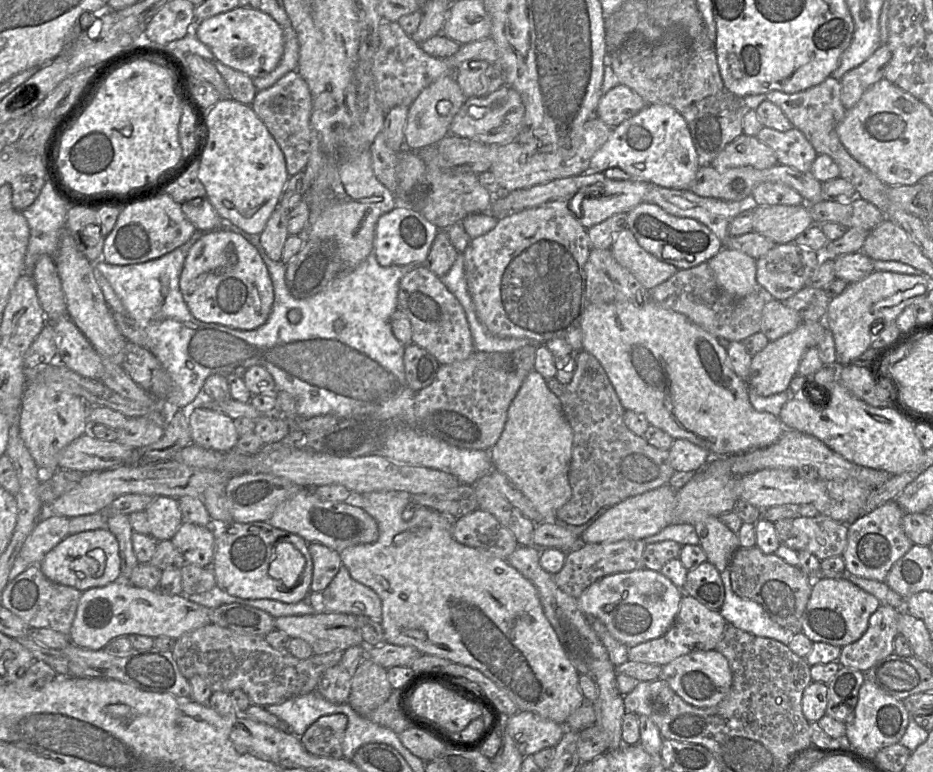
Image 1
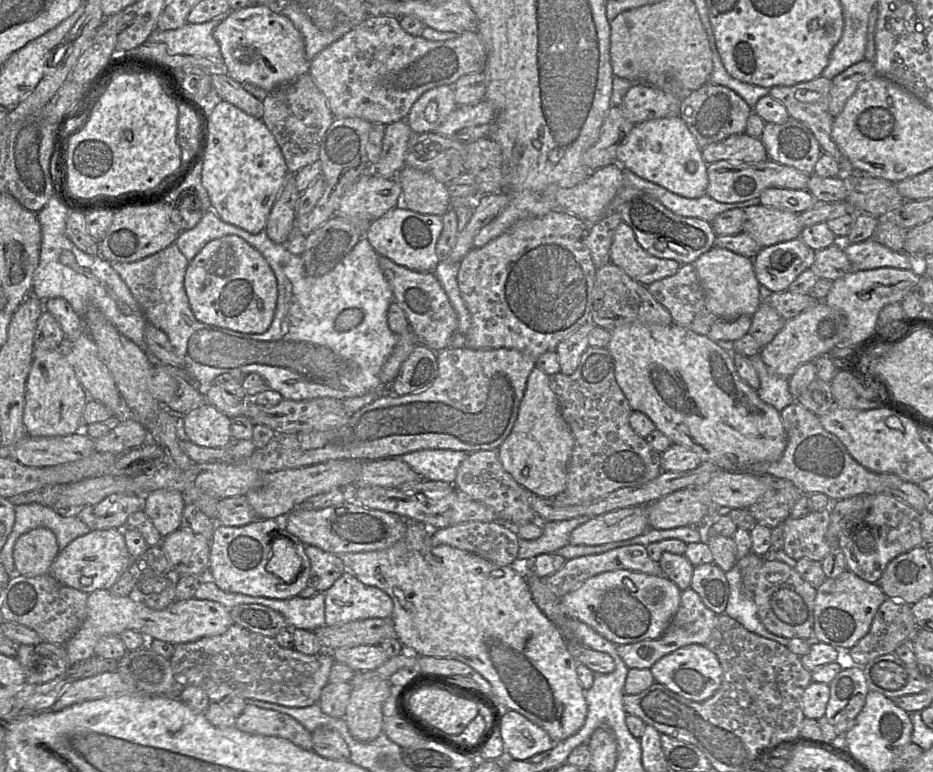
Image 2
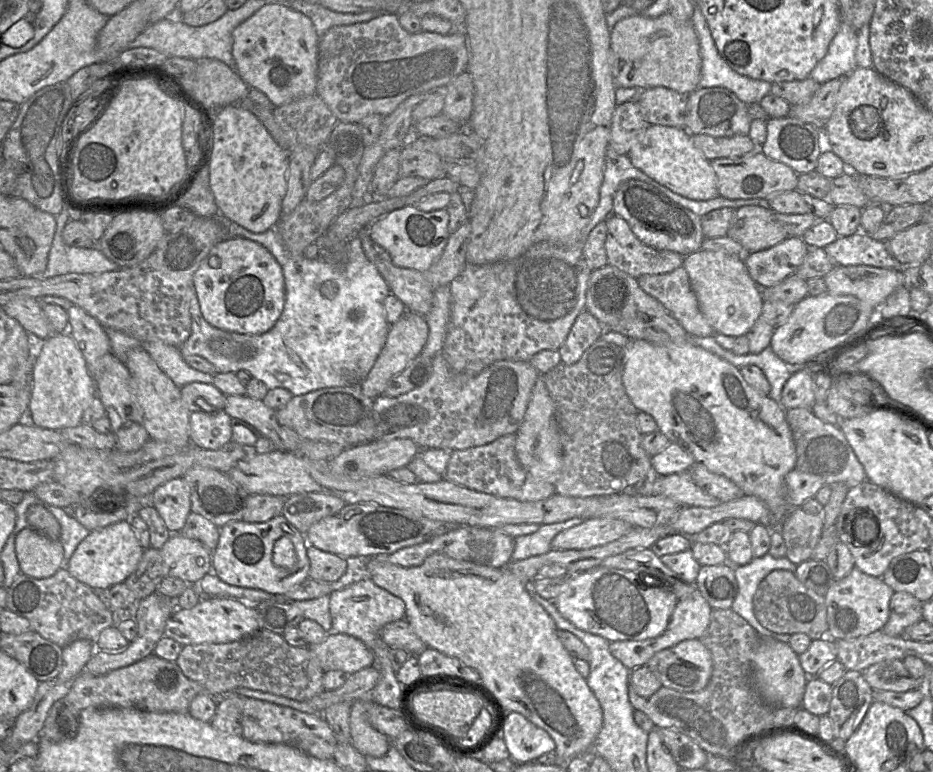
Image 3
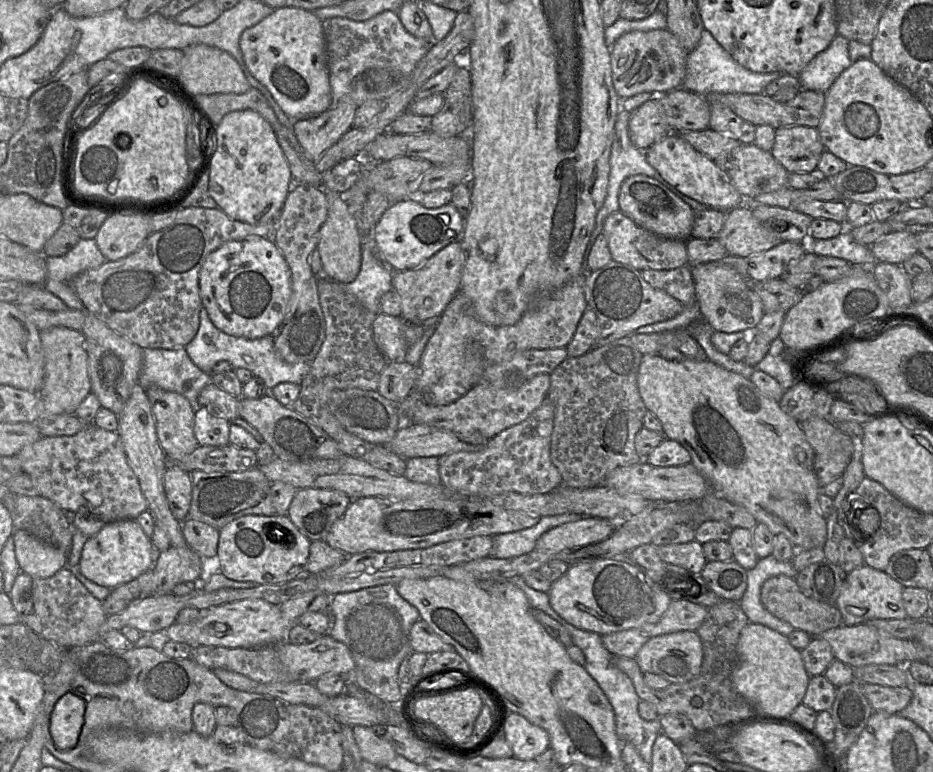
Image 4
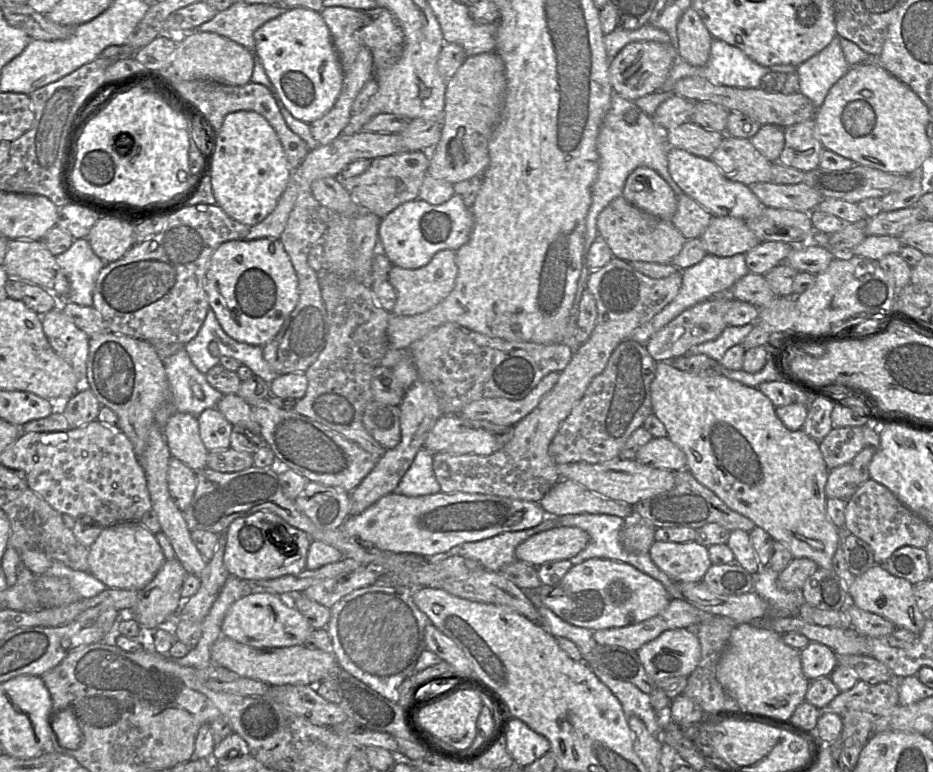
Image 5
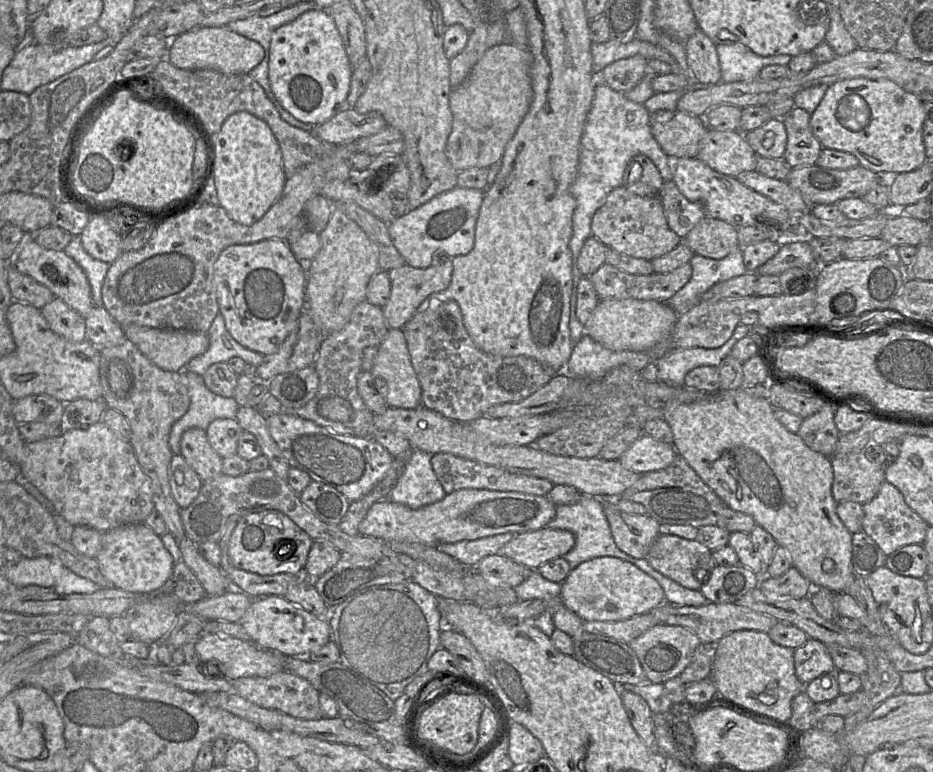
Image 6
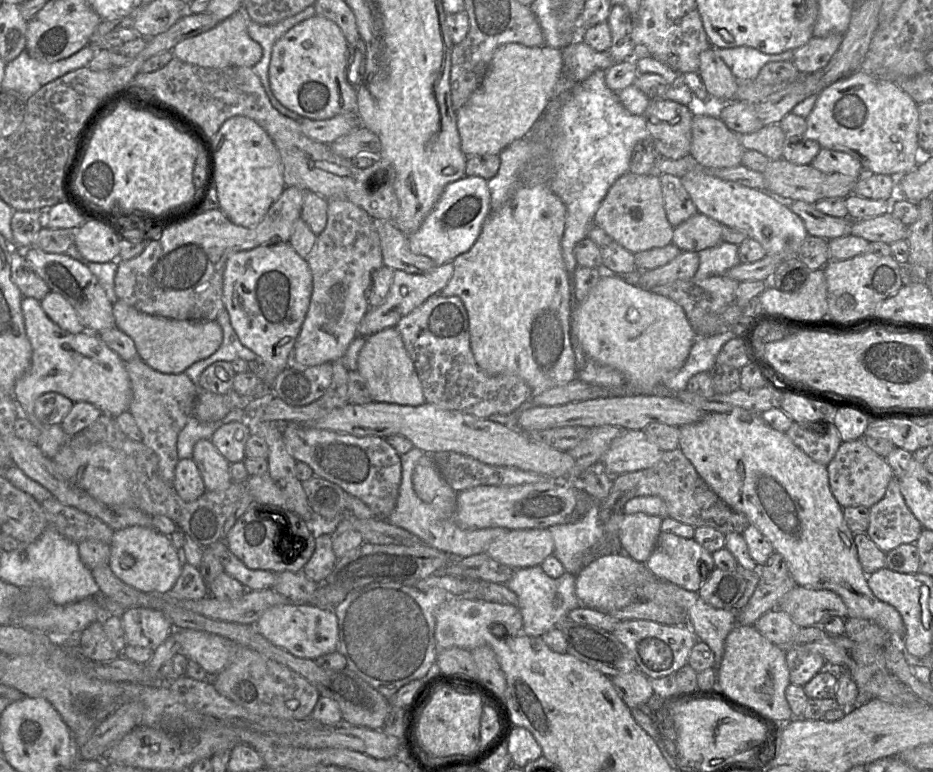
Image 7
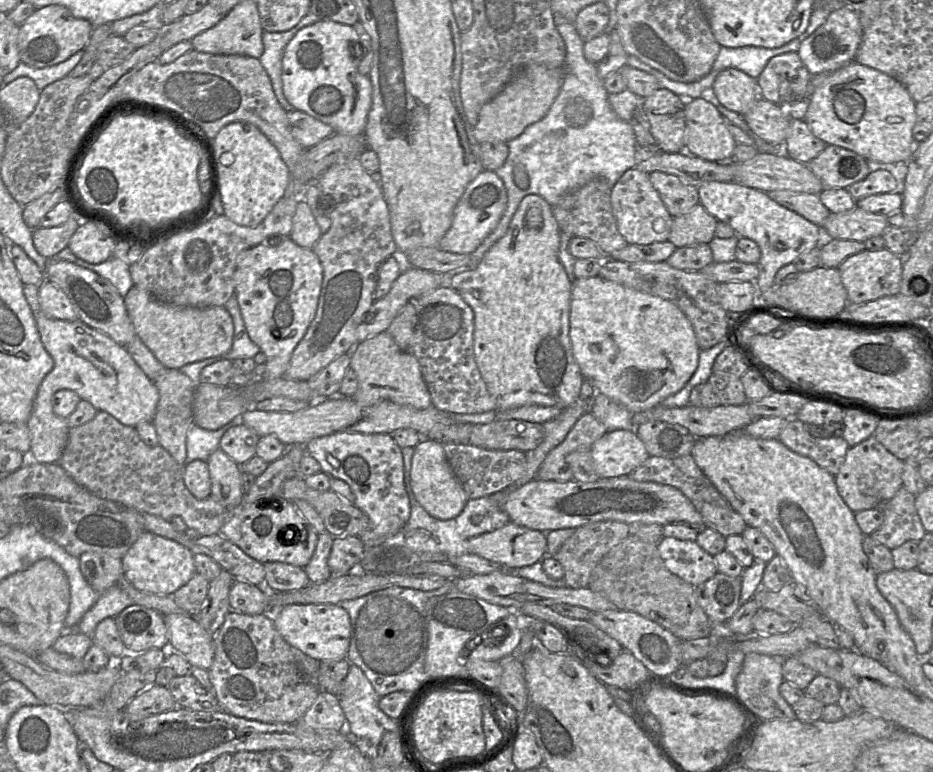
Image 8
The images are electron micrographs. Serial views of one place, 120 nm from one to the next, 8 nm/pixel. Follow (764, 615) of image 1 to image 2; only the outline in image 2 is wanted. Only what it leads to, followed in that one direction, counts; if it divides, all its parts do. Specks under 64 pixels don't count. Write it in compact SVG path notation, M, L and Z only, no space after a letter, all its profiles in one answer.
M734 566L725 574L730 592L724 613L738 621L748 631L788 647L790 639L769 632L760 621L753 594L743 585L737 566Z

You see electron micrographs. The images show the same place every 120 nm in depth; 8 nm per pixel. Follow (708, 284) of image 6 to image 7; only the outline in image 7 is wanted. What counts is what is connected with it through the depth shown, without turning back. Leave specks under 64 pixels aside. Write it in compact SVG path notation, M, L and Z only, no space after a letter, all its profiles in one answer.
M722 241L717 246L698 252L699 267L694 279L726 275L729 269L740 263L739 245Z

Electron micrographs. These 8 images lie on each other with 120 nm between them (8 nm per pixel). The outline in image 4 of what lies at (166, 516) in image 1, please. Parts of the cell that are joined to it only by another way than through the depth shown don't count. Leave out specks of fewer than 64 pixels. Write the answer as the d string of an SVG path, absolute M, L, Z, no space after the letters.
M169 464L163 477L164 491L168 506L173 516L180 522L186 520L190 510L190 504L192 500L192 481L191 474L177 464Z

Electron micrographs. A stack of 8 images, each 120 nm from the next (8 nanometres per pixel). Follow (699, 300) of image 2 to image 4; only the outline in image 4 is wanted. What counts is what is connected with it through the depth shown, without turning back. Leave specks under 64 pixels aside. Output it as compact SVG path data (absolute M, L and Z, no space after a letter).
M689 265L669 270L644 269L640 273L653 288L667 292L684 307L696 303L694 282Z

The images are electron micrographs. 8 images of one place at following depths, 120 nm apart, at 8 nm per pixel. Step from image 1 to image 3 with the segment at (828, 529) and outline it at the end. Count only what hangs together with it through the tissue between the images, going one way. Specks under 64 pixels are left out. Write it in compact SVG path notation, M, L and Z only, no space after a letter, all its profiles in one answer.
M793 508L778 527L787 546L786 557L798 565L810 560L824 528L822 514L809 514Z

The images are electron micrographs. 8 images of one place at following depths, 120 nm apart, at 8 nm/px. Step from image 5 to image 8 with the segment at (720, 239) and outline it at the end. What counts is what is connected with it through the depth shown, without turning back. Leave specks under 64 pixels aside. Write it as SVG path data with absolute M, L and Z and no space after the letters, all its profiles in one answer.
M698 203L692 209L673 217L668 240L676 248L709 244L716 237L717 222L718 220Z

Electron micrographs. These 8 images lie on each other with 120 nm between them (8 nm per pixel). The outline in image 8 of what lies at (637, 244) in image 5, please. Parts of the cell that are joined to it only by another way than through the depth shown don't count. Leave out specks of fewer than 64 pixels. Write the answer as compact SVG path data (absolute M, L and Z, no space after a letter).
M636 167L624 172L612 187L610 200L618 231L628 244L648 245L668 240L673 217L652 186L648 173Z

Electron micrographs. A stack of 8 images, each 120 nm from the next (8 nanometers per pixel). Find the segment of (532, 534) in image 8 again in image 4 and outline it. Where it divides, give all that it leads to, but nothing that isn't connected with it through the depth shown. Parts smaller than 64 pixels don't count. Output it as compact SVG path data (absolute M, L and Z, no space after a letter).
M594 517L555 527L540 536L534 551L558 553L599 543L609 538L617 523Z

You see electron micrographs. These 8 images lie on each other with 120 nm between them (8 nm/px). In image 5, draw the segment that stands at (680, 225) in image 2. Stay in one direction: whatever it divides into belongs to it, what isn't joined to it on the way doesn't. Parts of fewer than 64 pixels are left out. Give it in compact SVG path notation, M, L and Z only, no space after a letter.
M639 166L627 177L623 197L637 208L670 221L677 209L677 197L668 183L653 169Z

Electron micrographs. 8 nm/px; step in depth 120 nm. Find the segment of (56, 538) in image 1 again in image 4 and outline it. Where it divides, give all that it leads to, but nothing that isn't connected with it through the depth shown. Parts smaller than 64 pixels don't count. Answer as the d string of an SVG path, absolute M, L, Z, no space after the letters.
M24 530L14 534L15 555L20 570L37 578L49 578L67 565L66 555Z

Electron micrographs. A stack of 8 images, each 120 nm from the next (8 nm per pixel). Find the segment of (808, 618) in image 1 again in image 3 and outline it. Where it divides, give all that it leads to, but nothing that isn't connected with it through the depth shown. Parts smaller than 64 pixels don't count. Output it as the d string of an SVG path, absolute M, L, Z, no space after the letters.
M854 567L851 572L839 581L835 581L824 596L827 608L827 636L832 640L855 639L882 630L890 614L890 600L895 592L882 578L868 575Z

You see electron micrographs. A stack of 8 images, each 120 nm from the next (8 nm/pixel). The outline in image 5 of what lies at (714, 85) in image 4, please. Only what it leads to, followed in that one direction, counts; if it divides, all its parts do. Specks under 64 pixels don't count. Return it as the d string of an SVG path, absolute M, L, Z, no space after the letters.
M713 39L710 57L703 66L693 66L684 60L677 60L671 67L668 76L662 85L662 91L672 91L675 83L686 77L700 77L708 80L714 85L727 87L756 89L761 87L763 77L769 73L791 74L796 72L797 67L792 65L774 65L764 67L751 60L743 51L730 46L724 41Z

